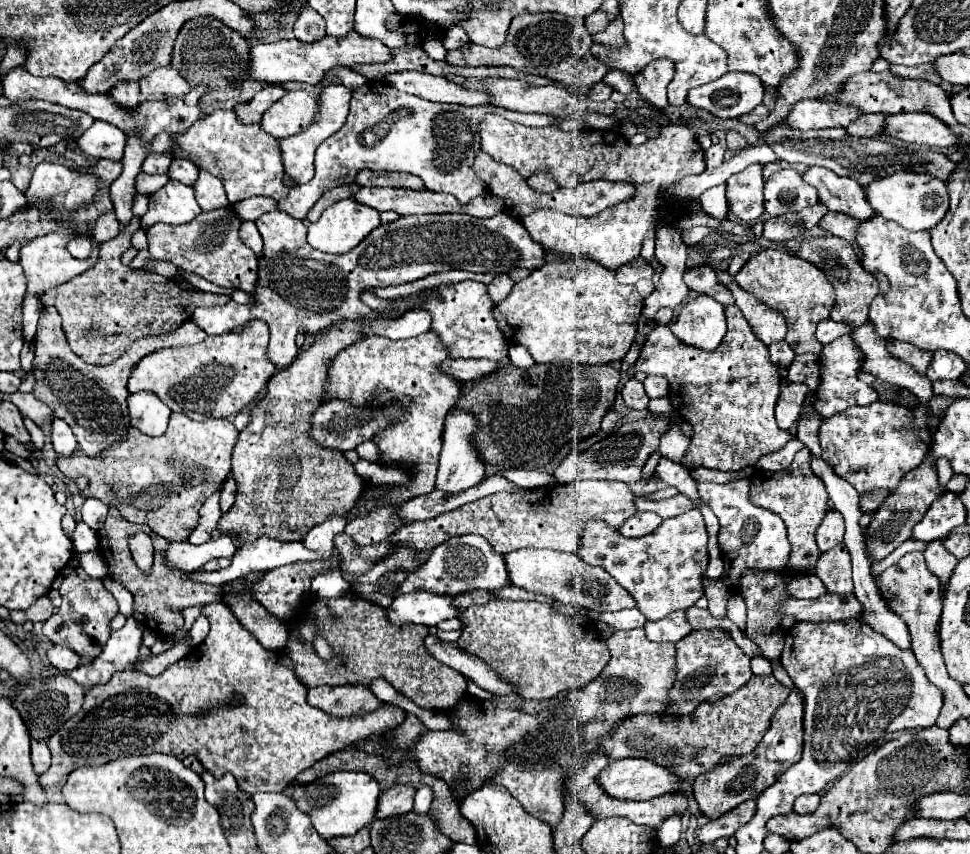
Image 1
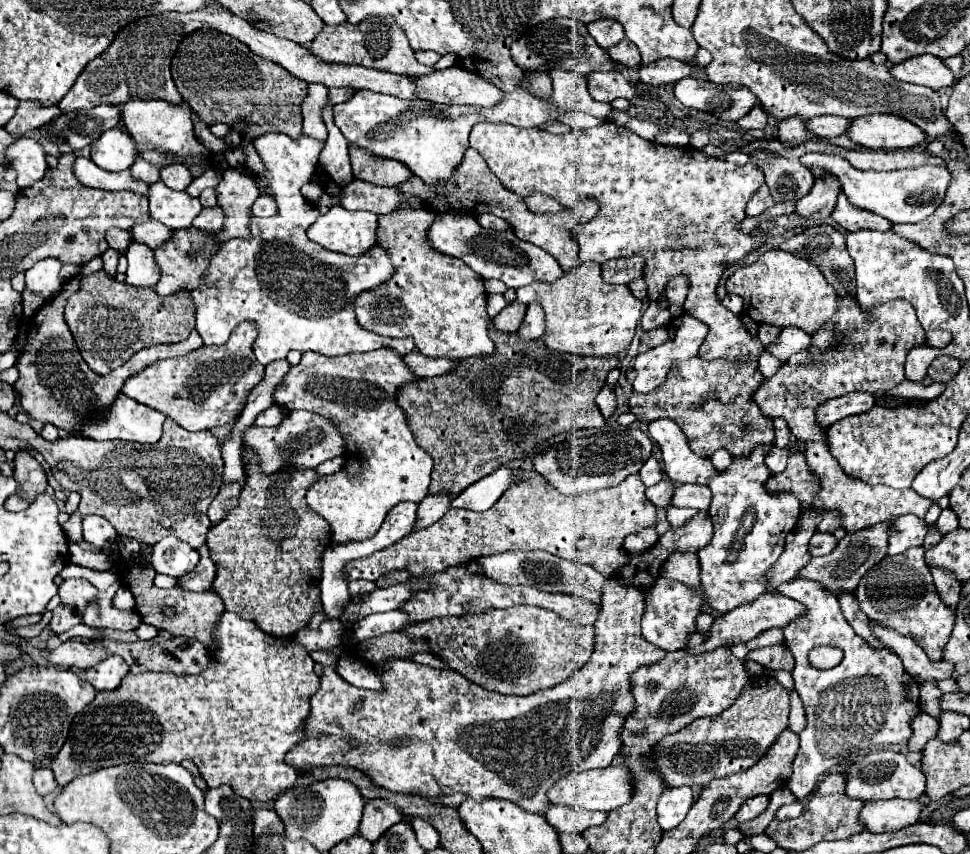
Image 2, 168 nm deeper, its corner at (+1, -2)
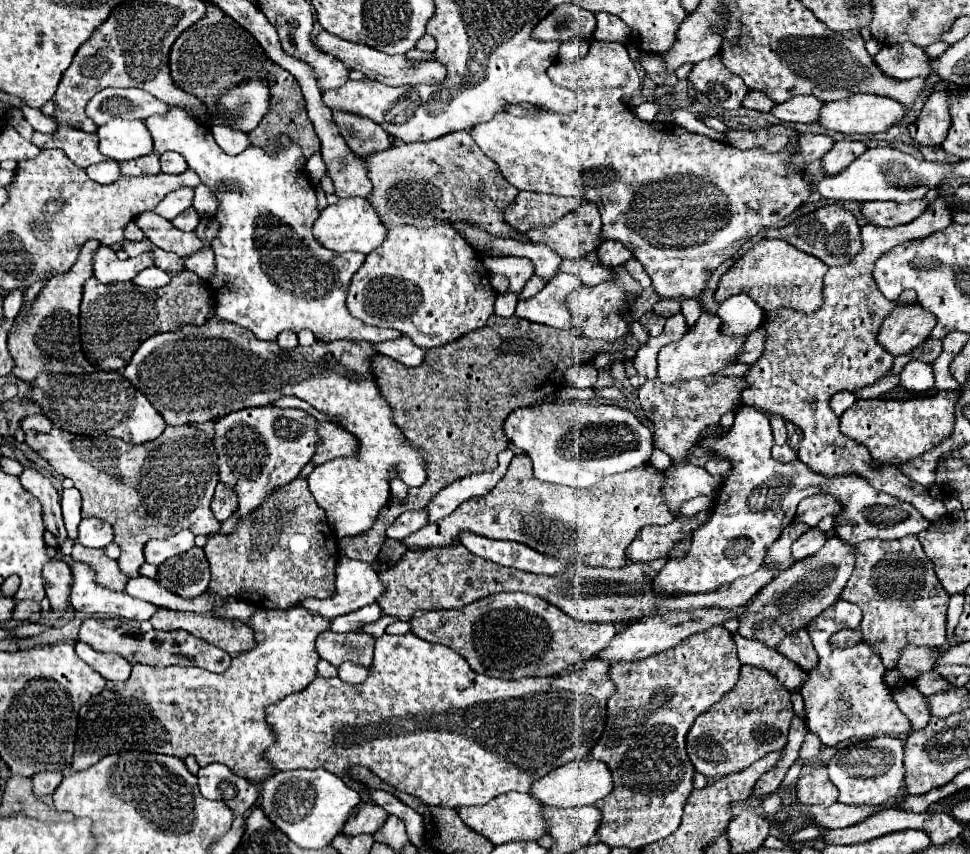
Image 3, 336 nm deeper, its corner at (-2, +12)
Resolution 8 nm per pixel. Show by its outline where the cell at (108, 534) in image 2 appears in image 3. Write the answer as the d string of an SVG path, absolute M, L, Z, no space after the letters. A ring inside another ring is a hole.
M85 518L79 524L79 544L85 548L105 548L111 544L111 526L103 524L103 520L91 520Z

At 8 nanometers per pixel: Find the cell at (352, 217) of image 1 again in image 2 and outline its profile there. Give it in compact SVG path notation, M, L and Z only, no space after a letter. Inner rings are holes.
M332 206L310 228L308 238L326 250L358 256L376 244L378 216L372 212L348 212Z

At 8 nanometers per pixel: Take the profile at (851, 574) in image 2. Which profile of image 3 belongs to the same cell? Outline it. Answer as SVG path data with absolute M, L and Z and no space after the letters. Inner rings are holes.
M835 536L829 538L817 554L799 560L757 592L757 596L745 606L745 612L737 618L737 634L747 640L759 640L765 646L775 648L785 636L797 632L799 628L805 628L815 616L819 616L819 612L839 600L839 592L843 590L843 584L847 584L851 568L855 566L853 554L855 548L843 548L843 544L835 540Z

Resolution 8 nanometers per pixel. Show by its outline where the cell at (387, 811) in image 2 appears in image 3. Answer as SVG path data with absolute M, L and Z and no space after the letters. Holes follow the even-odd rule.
M361 802L355 812L347 818L347 824L343 826L343 834L347 836L357 836L357 834L373 834L383 826L383 820L387 818L387 812L373 804L373 802Z

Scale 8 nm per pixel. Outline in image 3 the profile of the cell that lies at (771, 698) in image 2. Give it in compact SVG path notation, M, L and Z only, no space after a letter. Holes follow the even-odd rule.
M741 666L739 680L727 696L713 704L687 734L687 754L699 774L707 778L723 778L749 768L769 752L779 752L787 744L787 732L793 720L789 692L779 688L779 680L755 666Z

